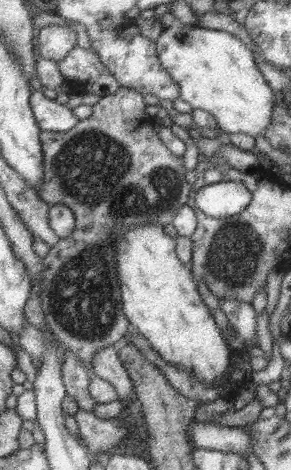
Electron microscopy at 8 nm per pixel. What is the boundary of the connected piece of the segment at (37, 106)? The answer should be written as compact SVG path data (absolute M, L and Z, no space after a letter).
M42 89L30 93L29 106L37 128L43 131L69 131L79 121L71 114L71 109L56 103L52 94Z

